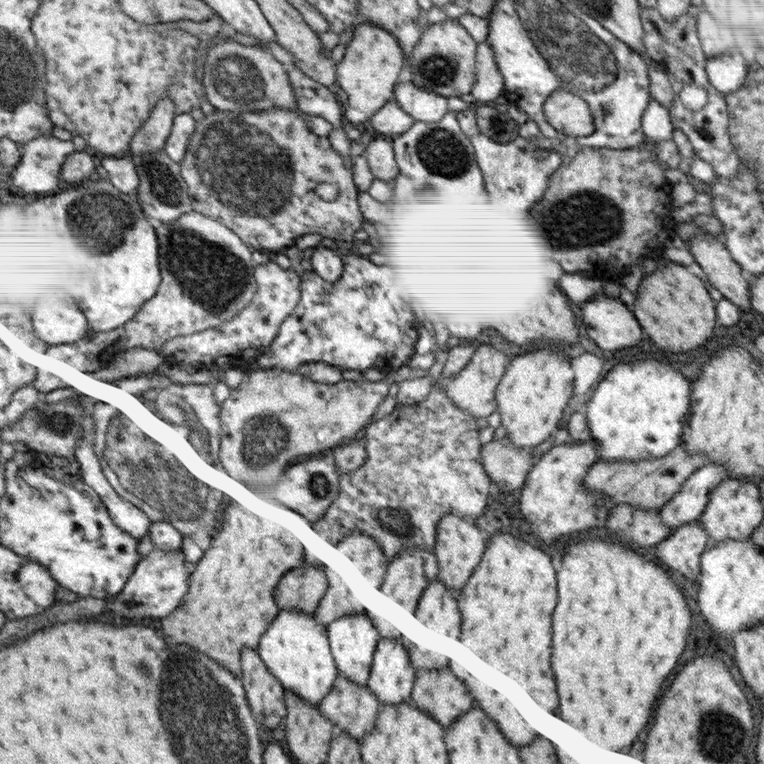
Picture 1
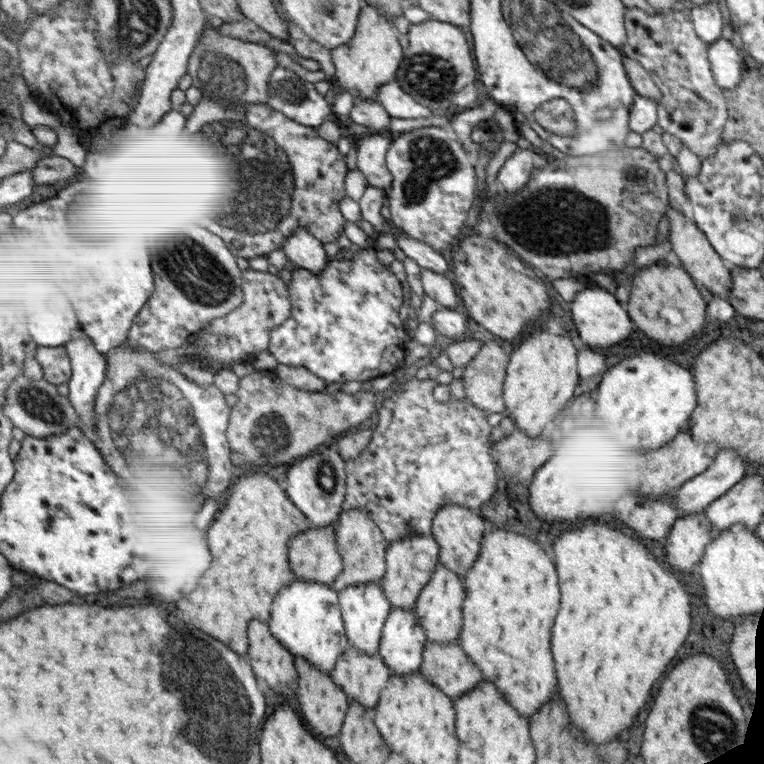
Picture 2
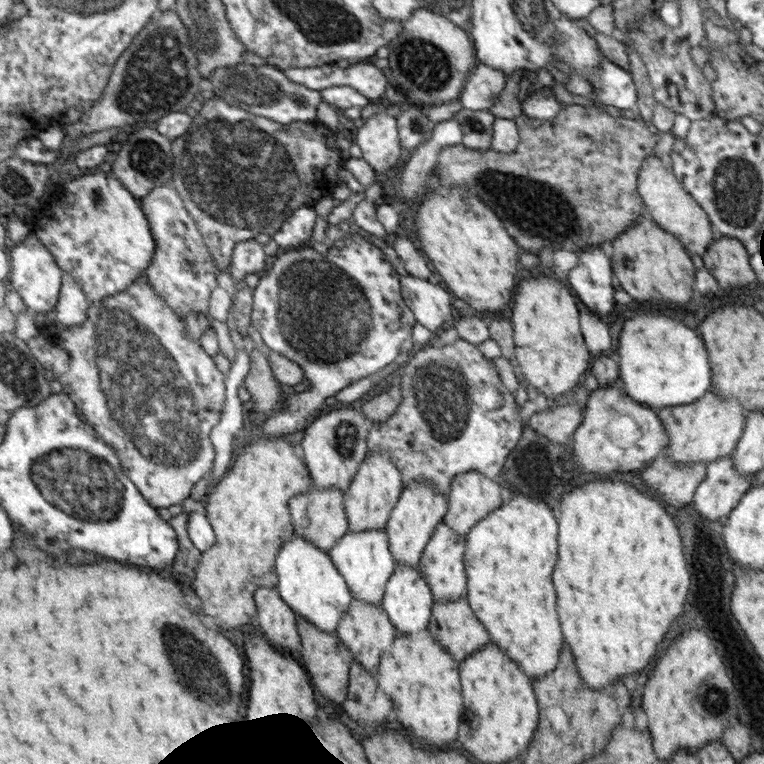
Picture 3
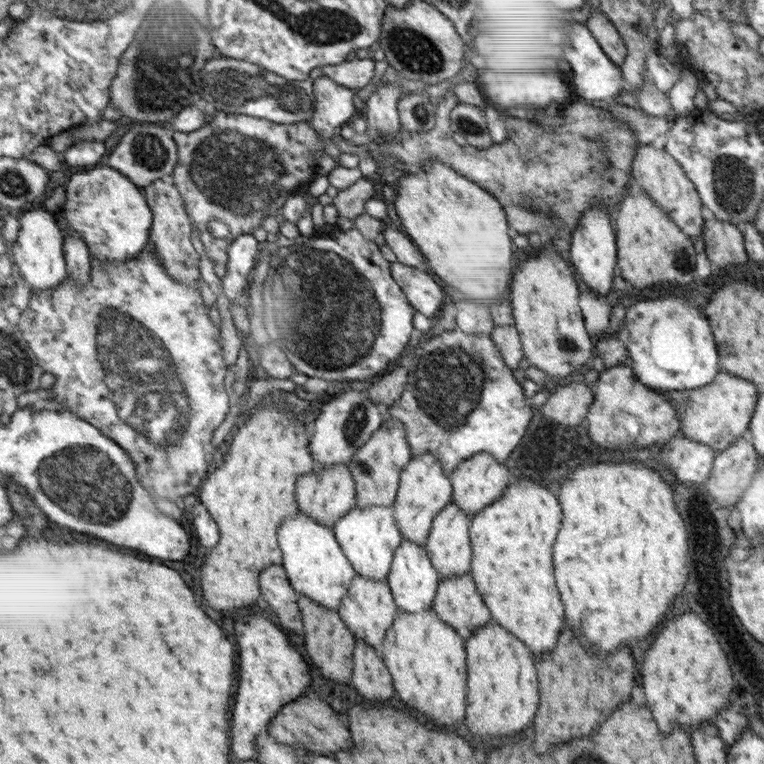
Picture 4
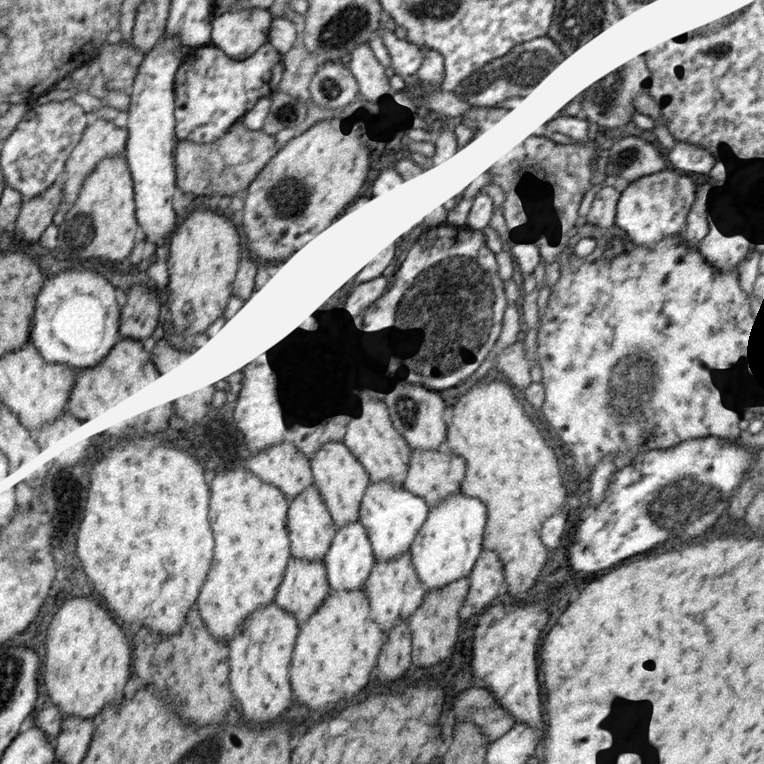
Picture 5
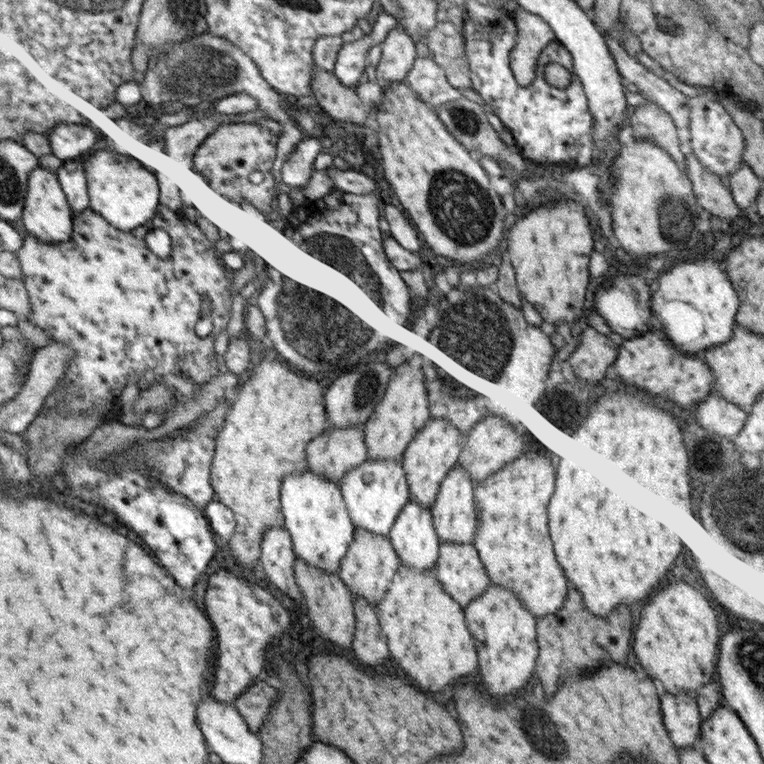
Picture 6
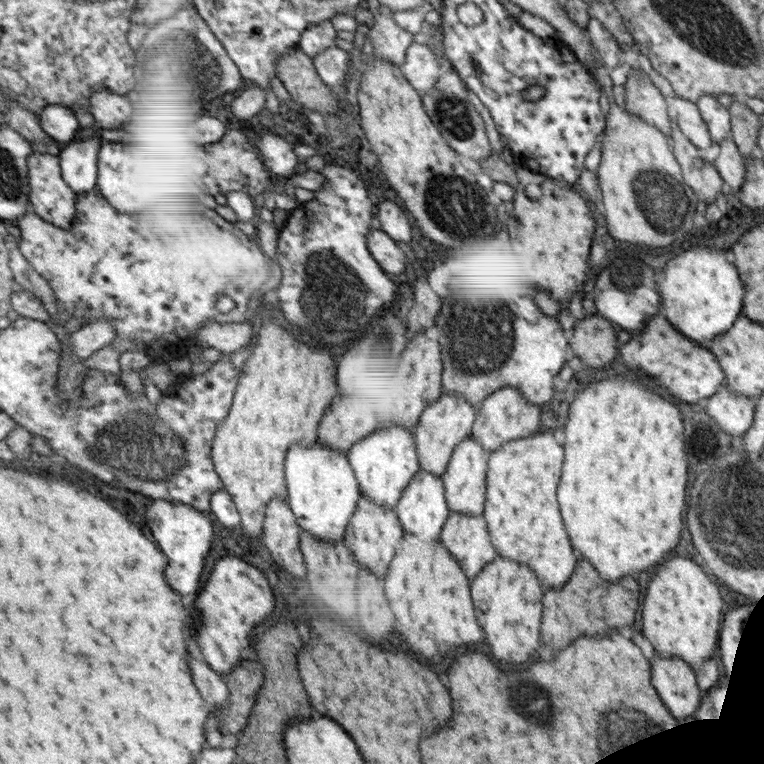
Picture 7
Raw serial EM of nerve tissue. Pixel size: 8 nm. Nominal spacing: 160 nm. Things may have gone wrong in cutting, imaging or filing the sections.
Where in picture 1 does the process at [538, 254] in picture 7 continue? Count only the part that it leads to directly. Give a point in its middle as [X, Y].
[531, 398]

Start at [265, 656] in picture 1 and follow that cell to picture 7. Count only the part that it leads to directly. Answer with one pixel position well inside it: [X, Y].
[322, 491]

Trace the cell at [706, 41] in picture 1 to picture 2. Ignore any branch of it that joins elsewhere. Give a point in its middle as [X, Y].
[706, 20]

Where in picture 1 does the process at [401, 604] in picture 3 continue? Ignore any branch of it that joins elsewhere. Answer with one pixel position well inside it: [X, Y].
[391, 676]

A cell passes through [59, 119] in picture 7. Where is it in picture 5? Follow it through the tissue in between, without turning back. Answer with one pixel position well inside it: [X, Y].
[690, 158]

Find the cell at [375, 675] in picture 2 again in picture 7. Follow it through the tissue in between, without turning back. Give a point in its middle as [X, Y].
[372, 533]

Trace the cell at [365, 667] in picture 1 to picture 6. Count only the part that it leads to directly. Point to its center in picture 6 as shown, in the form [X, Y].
[374, 493]

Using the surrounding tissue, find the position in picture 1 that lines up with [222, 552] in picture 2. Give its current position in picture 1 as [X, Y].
[217, 558]

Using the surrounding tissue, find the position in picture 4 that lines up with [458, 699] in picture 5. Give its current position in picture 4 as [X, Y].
[308, 694]

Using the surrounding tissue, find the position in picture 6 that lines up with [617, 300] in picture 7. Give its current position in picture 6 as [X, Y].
[620, 295]

